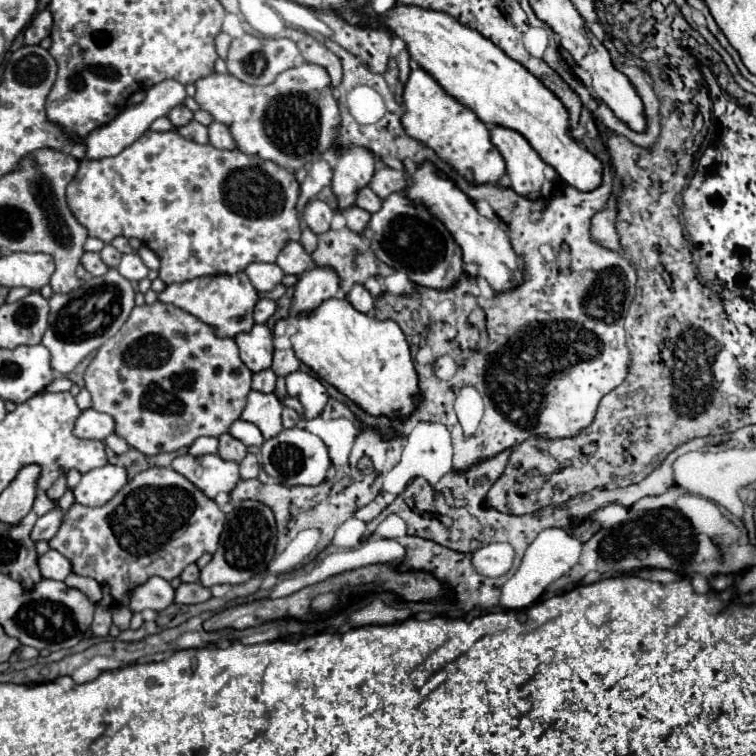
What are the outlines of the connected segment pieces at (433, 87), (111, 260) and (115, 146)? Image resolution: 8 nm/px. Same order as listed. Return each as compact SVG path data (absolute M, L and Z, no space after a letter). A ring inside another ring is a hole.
M424 69L410 73L404 85L404 117L402 125L406 133L414 139L422 139L430 149L434 149L446 163L450 163L466 181L470 183L498 183L506 171L504 159L490 141L488 127L454 97L450 97L432 75Z
M106 243L104 249L100 251L100 257L102 257L102 261L104 261L108 267L118 267L122 253L120 253L116 247L112 247L110 243Z
M164 79L156 85L152 85L144 97L142 91L134 93L132 99L128 101L128 105L134 105L134 107L126 107L116 119L112 119L112 123L104 125L104 127L98 127L96 131L92 131L88 137L86 137L86 157L88 159L104 159L104 157L112 157L112 155L118 155L122 149L126 149L128 145L132 145L136 139L140 139L144 135L144 131L150 127L150 123L162 115L166 115L172 107L180 105L186 97L186 91L184 91L184 85L174 81L174 79ZM142 101L142 103L140 103ZM138 103L138 105L136 105Z

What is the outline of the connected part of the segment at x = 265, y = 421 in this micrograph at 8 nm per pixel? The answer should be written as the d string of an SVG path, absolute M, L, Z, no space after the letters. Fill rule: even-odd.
M250 391L248 395L248 405L242 411L242 421L254 423L264 439L270 439L282 431L282 403L274 393L260 393L260 391Z

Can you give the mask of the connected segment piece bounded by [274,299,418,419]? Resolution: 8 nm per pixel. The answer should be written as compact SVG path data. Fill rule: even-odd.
M328 299L318 305L312 313L298 313L278 319L274 325L274 335L290 335L294 355L308 365L320 379L334 385L340 393L352 399L370 415L388 415L406 419L418 403L418 377L410 357L410 349L402 329L390 319L376 319L372 315L356 311L344 299Z

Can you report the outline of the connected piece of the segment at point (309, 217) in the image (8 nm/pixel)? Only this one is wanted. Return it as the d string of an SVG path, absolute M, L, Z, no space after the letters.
M312 199L310 203L306 203L302 219L306 223L308 229L312 229L316 235L326 233L330 229L330 221L332 221L334 211L320 199Z

